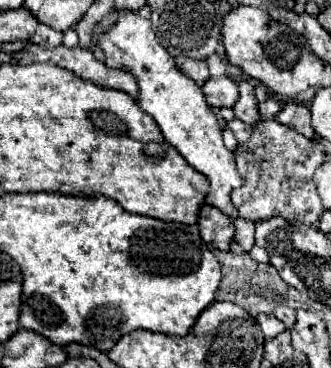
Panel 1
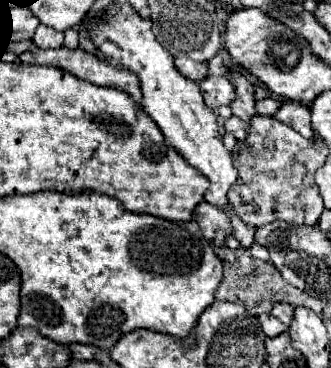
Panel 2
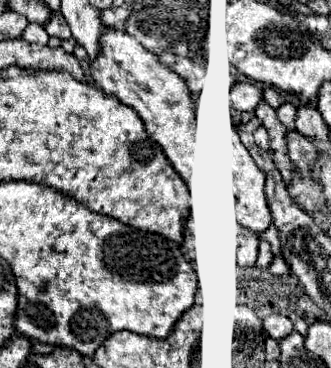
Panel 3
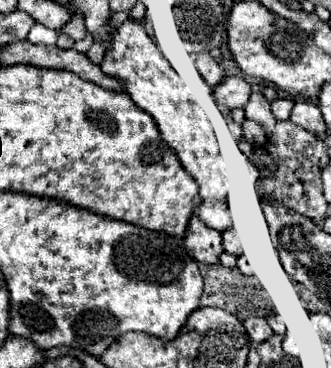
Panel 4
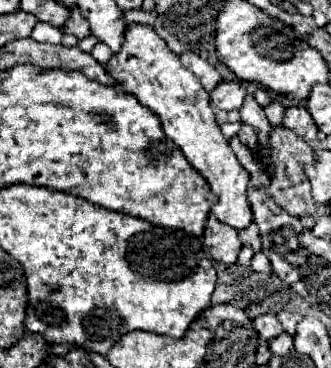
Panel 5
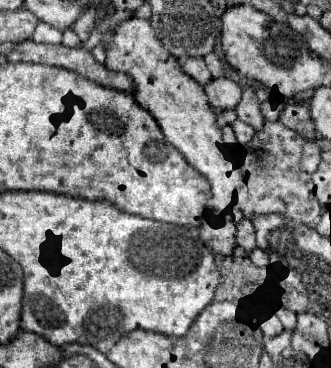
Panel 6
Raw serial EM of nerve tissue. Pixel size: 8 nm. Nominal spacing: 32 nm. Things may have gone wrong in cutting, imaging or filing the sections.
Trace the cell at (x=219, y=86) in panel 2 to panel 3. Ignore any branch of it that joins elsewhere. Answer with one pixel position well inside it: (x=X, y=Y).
(x=244, y=98)

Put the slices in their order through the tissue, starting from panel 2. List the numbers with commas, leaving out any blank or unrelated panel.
2, 1, 6, 4, 5, 3

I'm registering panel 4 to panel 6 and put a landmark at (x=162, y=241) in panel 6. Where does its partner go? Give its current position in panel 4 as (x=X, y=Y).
(x=147, y=246)

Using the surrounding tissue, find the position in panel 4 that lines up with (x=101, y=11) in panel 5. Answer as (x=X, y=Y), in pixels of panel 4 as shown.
(x=95, y=13)

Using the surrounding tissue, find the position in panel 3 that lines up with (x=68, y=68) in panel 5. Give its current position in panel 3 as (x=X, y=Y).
(x=57, y=68)

